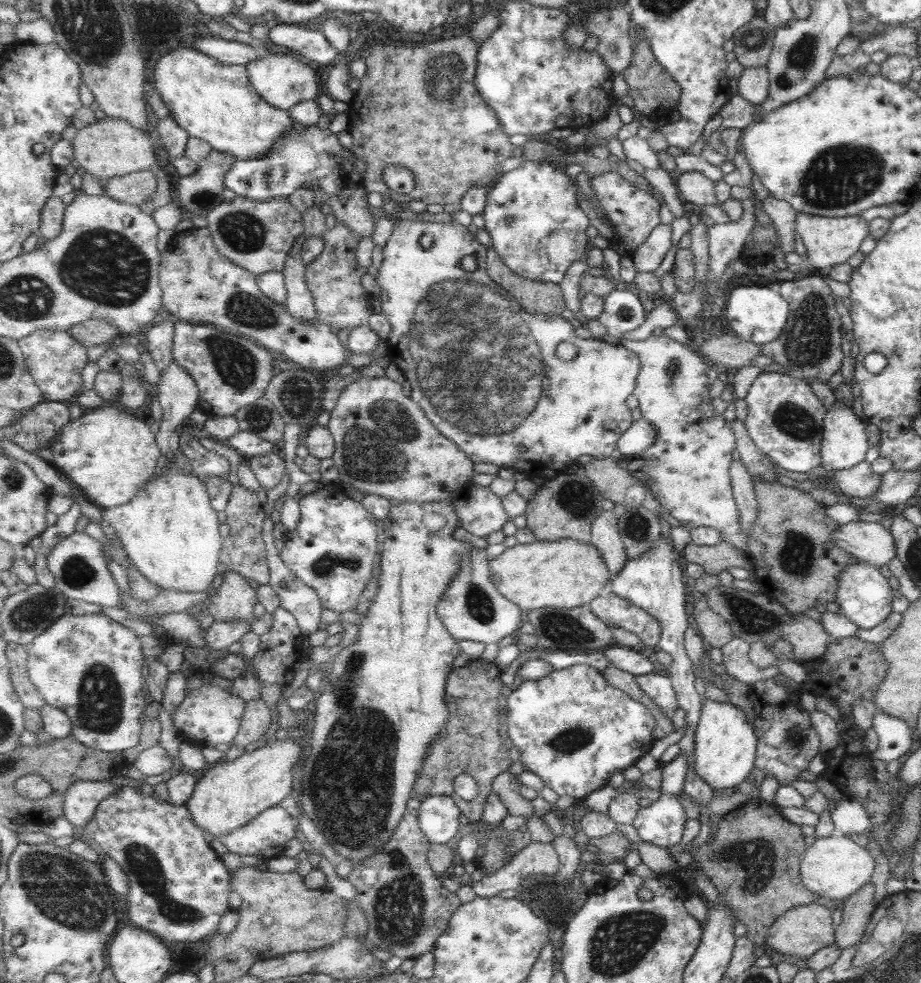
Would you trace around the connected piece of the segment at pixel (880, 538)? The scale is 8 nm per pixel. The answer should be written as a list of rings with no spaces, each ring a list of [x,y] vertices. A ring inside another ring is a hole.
[[[859,519],[853,520],[847,524],[837,526],[837,529],[831,533],[831,540],[849,555],[856,559],[878,566],[883,570],[883,566],[892,558],[896,558],[894,551],[894,542],[890,533],[875,522],[862,522]]]

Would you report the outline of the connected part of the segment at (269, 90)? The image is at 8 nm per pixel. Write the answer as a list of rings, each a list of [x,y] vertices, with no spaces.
[[[289,52],[263,55],[261,59],[246,66],[250,73],[251,84],[258,93],[275,108],[289,110],[305,100],[313,100],[319,94],[319,82],[315,76],[315,65]]]

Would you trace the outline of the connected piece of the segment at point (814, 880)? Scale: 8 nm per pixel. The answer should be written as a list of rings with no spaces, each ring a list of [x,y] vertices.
[[[834,832],[827,837],[815,838],[803,852],[798,868],[799,882],[805,890],[840,904],[870,881],[874,860],[863,847],[851,841],[848,836]]]

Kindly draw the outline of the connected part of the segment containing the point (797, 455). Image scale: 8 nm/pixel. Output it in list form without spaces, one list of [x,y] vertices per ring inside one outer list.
[[[776,372],[759,373],[743,399],[747,416],[742,423],[753,445],[777,467],[809,472],[821,464],[819,448],[825,408],[803,379]]]

